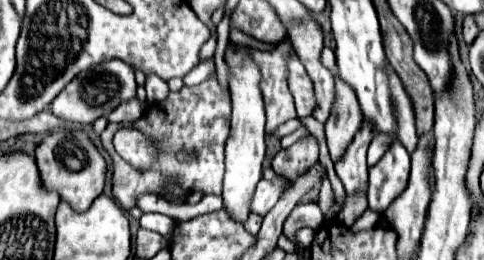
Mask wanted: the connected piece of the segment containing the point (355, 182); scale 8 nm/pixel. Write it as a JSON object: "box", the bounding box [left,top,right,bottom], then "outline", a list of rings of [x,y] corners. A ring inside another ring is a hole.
{"box":[335,122,373,194],"outline":[[[363,122],[361,132],[357,132],[357,138],[353,138],[349,150],[345,150],[345,158],[341,158],[341,162],[335,162],[335,172],[343,182],[347,194],[353,194],[357,190],[367,192],[367,146],[371,138],[373,130],[369,130],[369,122]]]}

